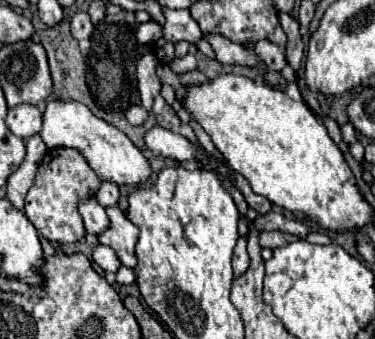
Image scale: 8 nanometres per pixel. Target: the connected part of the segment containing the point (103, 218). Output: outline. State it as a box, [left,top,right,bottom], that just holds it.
[79,197,109,235]

